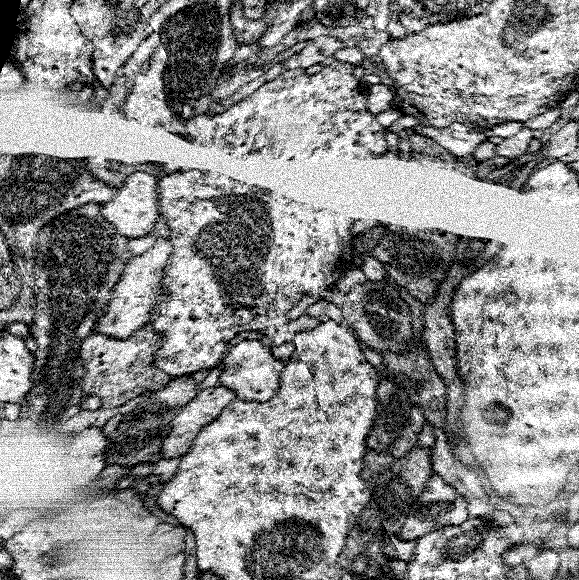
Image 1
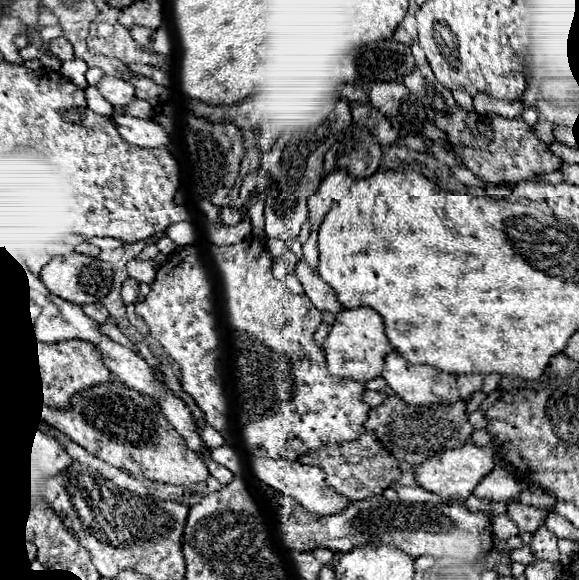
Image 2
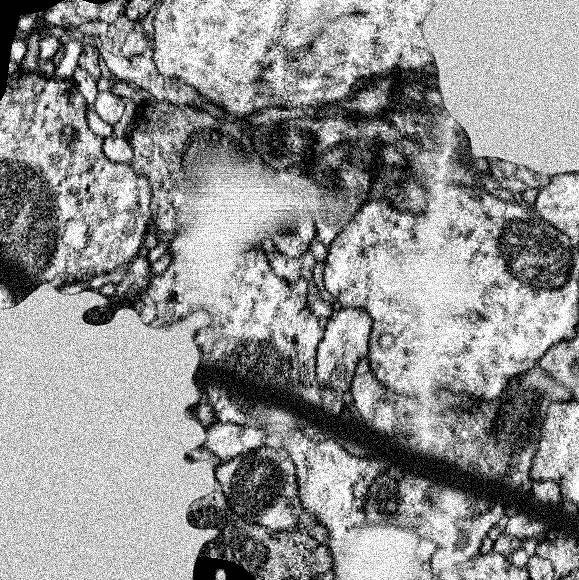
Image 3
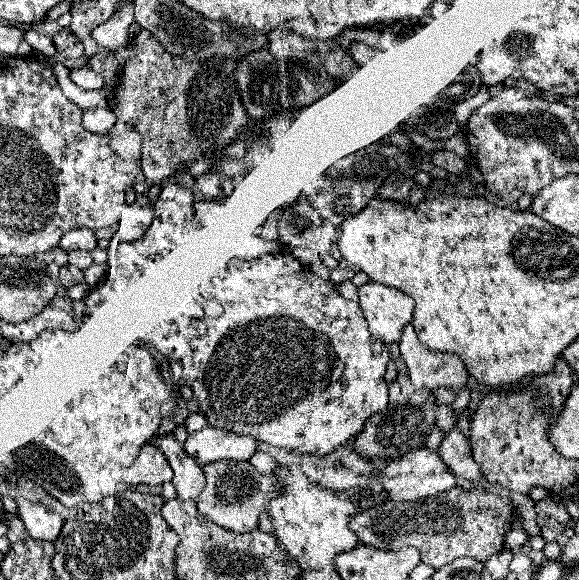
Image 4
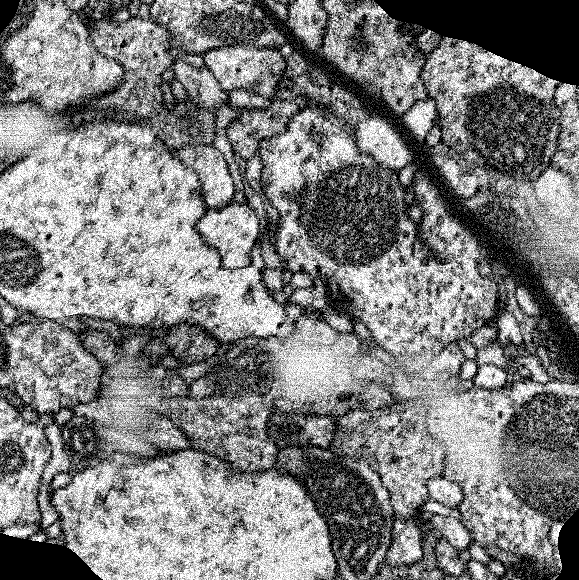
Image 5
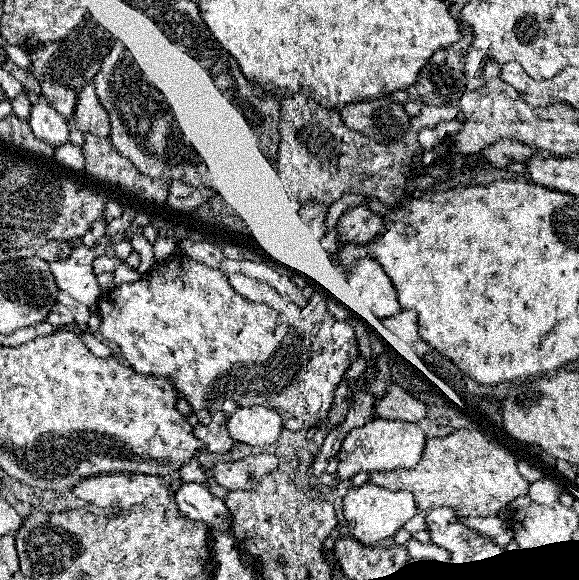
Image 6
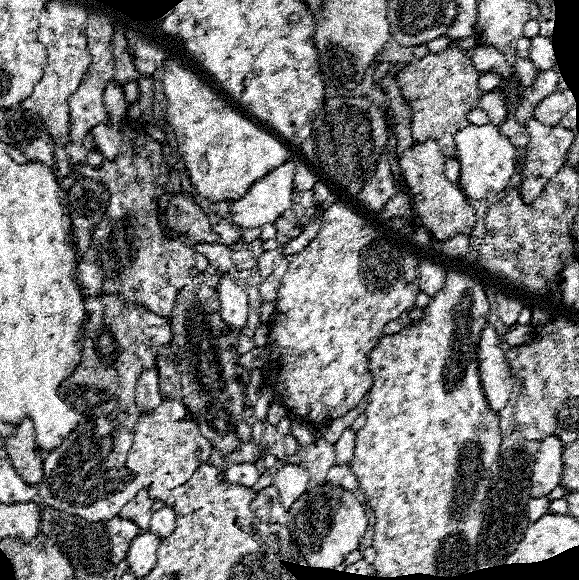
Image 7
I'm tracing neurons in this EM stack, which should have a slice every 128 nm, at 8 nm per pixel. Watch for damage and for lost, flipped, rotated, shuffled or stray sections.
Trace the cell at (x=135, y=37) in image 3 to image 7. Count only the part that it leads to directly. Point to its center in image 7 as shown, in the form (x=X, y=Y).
(x=139, y=510)

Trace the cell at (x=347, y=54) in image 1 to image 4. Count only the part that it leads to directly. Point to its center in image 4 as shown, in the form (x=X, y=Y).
(x=95, y=274)

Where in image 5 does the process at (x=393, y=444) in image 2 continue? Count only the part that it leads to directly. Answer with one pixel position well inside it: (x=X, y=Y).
(x=244, y=132)

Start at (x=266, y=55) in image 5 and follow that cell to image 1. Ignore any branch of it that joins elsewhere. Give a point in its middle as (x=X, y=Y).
(x=83, y=456)

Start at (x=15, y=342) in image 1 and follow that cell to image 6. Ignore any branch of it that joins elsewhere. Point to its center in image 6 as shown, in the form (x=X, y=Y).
(x=373, y=515)

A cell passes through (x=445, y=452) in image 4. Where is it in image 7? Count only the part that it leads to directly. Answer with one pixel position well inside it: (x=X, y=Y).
(x=372, y=197)

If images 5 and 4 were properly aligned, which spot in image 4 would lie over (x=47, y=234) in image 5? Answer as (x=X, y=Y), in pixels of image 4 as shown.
(x=527, y=287)

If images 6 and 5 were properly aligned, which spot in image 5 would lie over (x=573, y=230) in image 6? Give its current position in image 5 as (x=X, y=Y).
(x=12, y=256)

